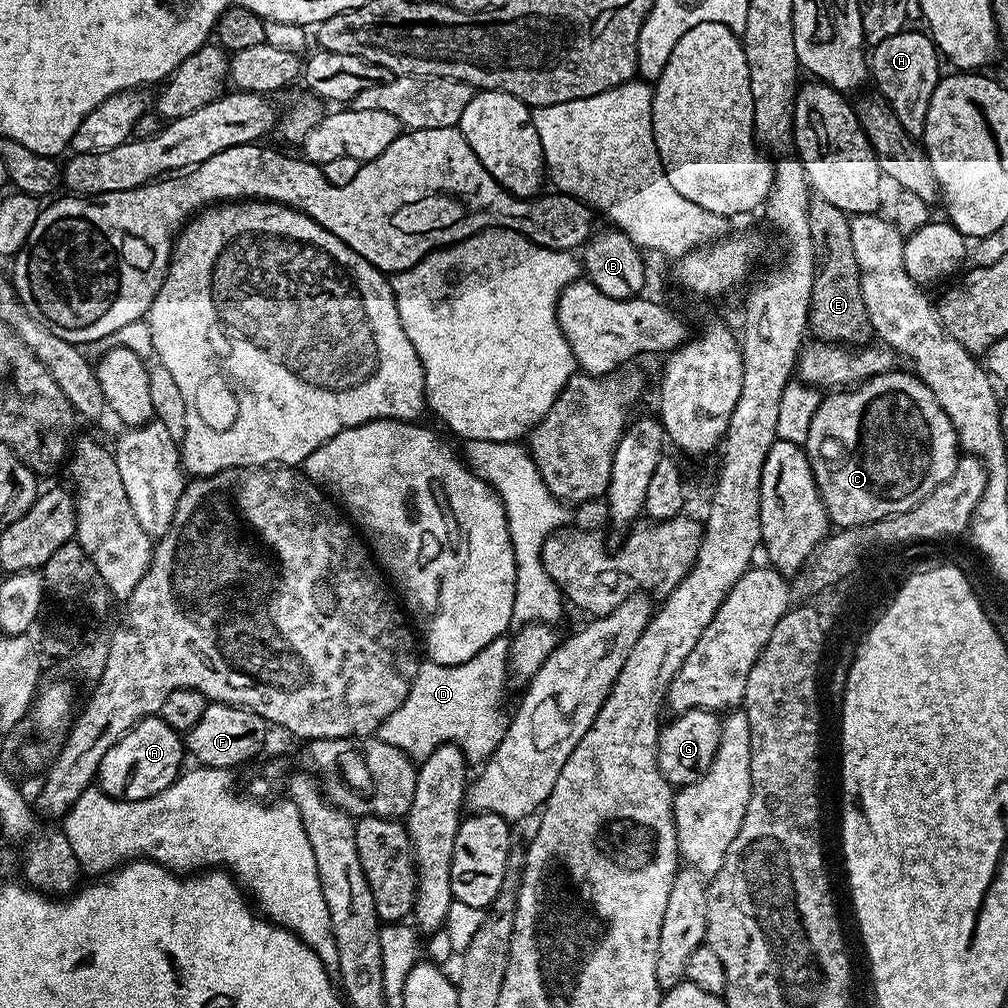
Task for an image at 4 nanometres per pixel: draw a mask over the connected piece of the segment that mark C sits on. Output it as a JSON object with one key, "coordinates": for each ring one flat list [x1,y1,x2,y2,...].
{"coordinates":[[891,370,874,376,847,390,832,390,821,399,818,410,810,422,809,436,802,445,804,453,808,455,808,461,814,474,814,482,820,491,820,497,824,503,824,509,828,511,828,519,837,529,860,528,864,524,873,524,875,520,881,520,887,516,897,516,903,512,909,512,914,506,918,506,940,483,944,483,955,472,958,459,958,445,956,443,956,431,950,422,946,411,935,401,931,393,919,377,911,371,898,372]]}

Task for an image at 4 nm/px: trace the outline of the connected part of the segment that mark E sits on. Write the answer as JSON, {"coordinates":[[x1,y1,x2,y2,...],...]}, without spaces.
{"coordinates":[[809,199,810,238,816,255,814,282,810,290,808,326,817,341,841,346,868,346,874,333,862,298,858,261,854,256,849,213,831,202]]}

